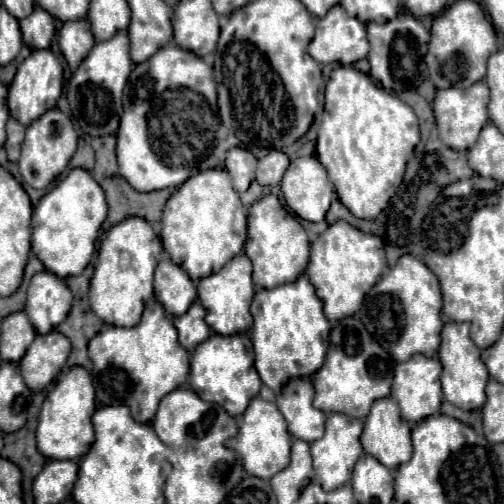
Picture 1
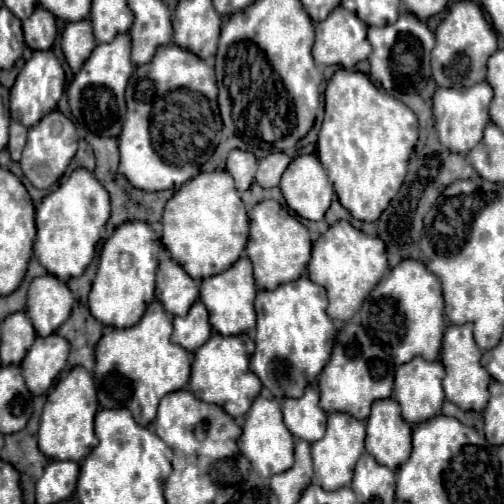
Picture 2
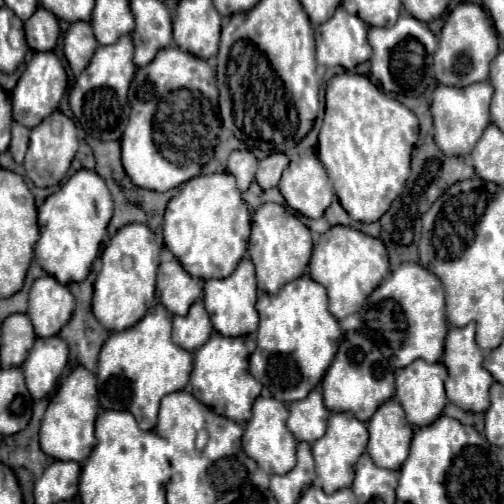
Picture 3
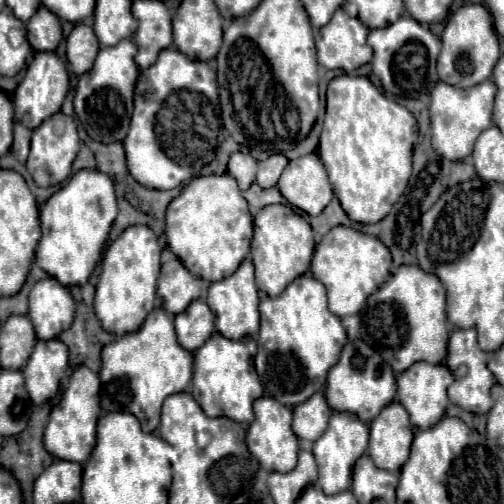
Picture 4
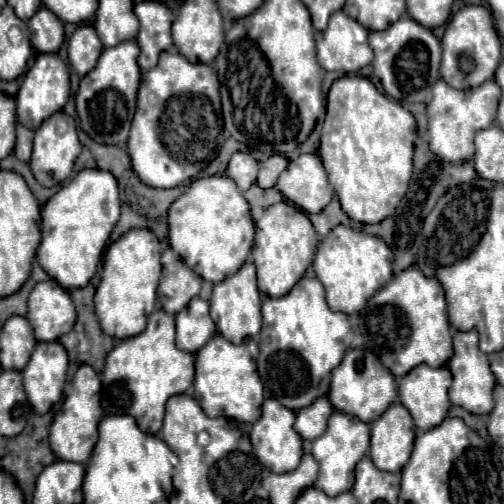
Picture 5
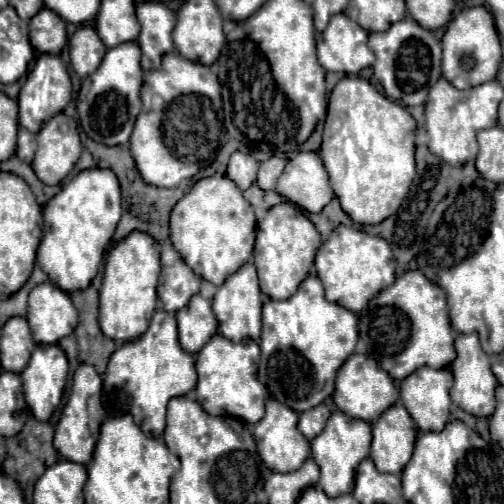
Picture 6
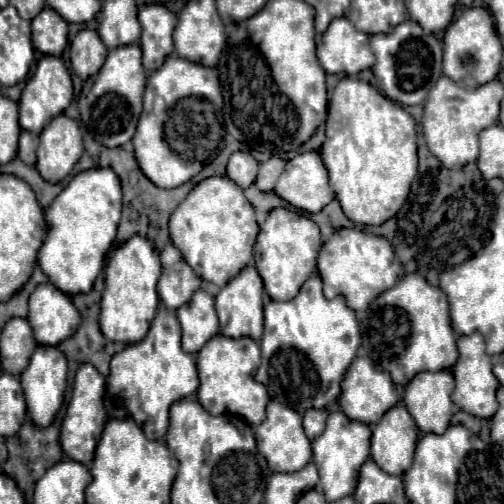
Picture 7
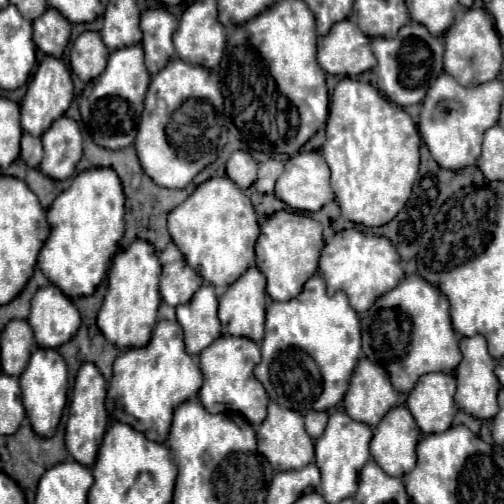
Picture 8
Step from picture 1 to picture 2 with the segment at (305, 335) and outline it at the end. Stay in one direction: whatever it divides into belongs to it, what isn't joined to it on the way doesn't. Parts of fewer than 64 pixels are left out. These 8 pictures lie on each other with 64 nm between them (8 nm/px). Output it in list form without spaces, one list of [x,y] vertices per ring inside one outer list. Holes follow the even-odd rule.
[[[300,276],[276,290],[258,290],[254,302],[258,314],[256,350],[250,358],[250,368],[274,398],[300,398],[304,388],[314,384],[322,368],[328,364],[336,340],[336,326],[328,318],[326,306],[328,298],[324,288],[312,284],[308,276]]]

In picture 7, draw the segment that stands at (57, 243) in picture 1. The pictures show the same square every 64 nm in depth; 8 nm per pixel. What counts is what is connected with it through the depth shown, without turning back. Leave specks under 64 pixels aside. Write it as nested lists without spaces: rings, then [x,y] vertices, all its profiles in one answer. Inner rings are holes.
[[[90,168],[72,182],[46,208],[48,236],[38,252],[38,266],[64,294],[90,292],[104,268],[104,256],[112,248],[122,212],[122,188],[112,168]]]

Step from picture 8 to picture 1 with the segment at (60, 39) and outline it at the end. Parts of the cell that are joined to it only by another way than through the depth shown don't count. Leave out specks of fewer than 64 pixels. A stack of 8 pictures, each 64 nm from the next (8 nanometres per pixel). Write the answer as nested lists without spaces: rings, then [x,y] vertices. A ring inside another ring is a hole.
[[[36,6],[28,18],[20,20],[20,30],[28,48],[48,48],[54,38],[54,18],[44,12],[44,8]]]

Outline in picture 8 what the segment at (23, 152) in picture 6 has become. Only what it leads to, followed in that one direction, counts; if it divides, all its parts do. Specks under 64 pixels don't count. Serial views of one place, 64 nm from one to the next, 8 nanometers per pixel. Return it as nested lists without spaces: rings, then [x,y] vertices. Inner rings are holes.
[[[24,134],[22,136],[22,152],[20,158],[30,166],[30,168],[38,168],[40,160],[42,160],[42,142],[36,136]]]

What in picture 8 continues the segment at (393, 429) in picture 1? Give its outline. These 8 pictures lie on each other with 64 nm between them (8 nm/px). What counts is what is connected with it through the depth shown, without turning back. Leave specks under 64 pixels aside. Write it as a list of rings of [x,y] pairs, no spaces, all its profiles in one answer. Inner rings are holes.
[[[396,406],[374,428],[370,452],[376,464],[390,476],[404,476],[416,466],[416,442],[420,428],[406,406]]]

